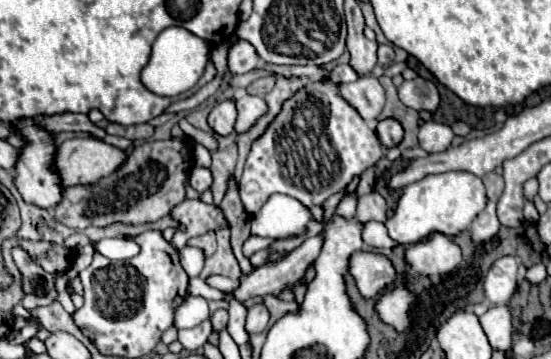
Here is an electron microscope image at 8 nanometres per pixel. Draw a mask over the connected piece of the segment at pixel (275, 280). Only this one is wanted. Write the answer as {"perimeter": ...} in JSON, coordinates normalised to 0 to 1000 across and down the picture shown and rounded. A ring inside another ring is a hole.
{"perimeter":[[[579,646],[575,657],[564,657],[557,663],[546,685],[532,691],[528,702],[514,708],[506,724],[499,730],[485,730],[477,741],[466,741],[452,769],[441,769],[434,797],[419,813],[419,825],[434,841],[445,841],[452,830],[463,830],[463,825],[488,825],[488,819],[506,819],[514,813],[517,802],[532,808],[532,819],[539,825],[539,836],[546,841],[550,836],[550,819],[554,819],[554,758],[557,747],[575,724],[575,708],[583,702],[583,685],[586,685],[586,646]]]}

